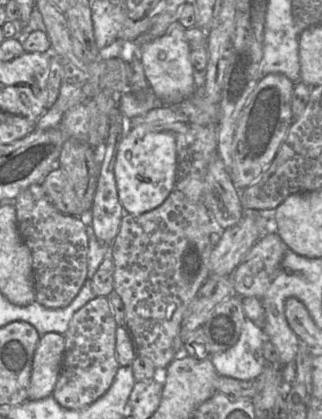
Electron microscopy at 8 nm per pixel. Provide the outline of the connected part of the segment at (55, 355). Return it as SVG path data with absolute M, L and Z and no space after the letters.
M51 332L41 336L33 358L28 400L40 400L53 394L64 351L63 334Z

